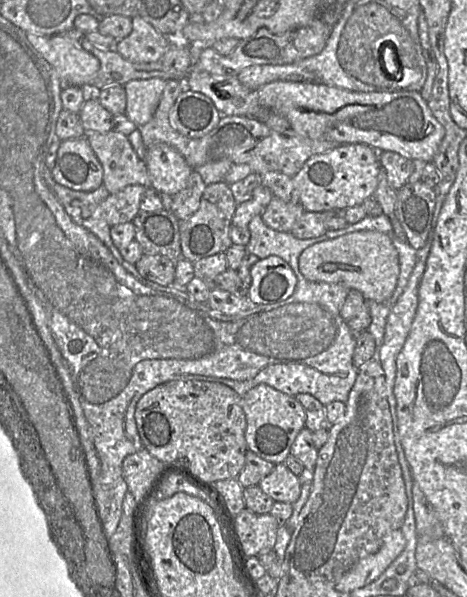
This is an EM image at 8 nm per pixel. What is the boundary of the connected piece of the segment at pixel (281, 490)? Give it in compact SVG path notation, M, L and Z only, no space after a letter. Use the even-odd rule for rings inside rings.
M276 464L272 472L258 484L259 488L275 502L293 504L301 493L301 483L284 464Z

